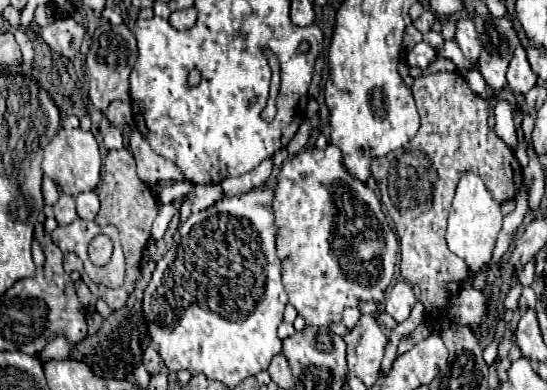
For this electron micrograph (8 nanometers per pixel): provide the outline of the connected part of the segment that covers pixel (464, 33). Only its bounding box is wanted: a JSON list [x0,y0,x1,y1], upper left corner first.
[455,17,481,63]

